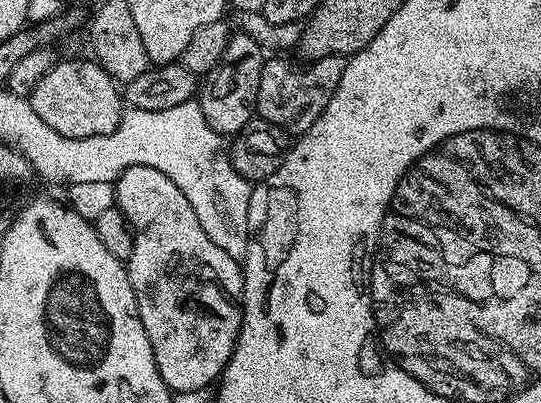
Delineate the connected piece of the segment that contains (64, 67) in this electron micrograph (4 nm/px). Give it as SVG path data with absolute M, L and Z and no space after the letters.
M59 59L40 82L36 82L36 90L28 97L32 110L40 114L40 119L48 122L56 134L64 134L64 138L92 138L93 136L107 136L116 130L122 120L124 111L124 96L115 80L104 71L93 59L62 60Z

